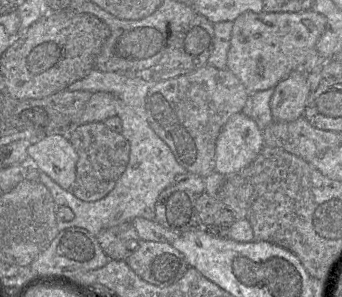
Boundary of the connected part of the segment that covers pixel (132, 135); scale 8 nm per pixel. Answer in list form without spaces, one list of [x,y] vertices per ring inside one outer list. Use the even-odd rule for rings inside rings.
[[[93,69],[90,73],[70,84],[67,89],[69,91],[90,91],[108,92],[116,98],[117,116],[122,121],[122,135],[129,141],[130,154],[127,167],[123,174],[118,179],[113,190],[100,200],[88,202],[83,201],[76,197],[70,190],[65,190],[54,182],[46,173],[38,171],[39,181],[43,183],[50,191],[53,200],[57,207],[67,206],[74,212],[74,218],[71,221],[63,221],[57,216],[56,207],[56,222],[58,230],[64,230],[71,227],[80,227],[89,231],[92,235],[97,235],[101,230],[113,226],[120,225],[125,222],[132,222],[136,217],[143,217],[148,220],[155,219],[155,204],[160,193],[167,187],[174,184],[174,179],[177,175],[186,173],[187,170],[178,163],[170,147],[154,132],[151,128],[147,113],[146,113],[146,96],[149,89],[157,82],[152,82],[146,79],[143,75],[135,75],[134,73],[121,73],[121,72],[103,72]]]

